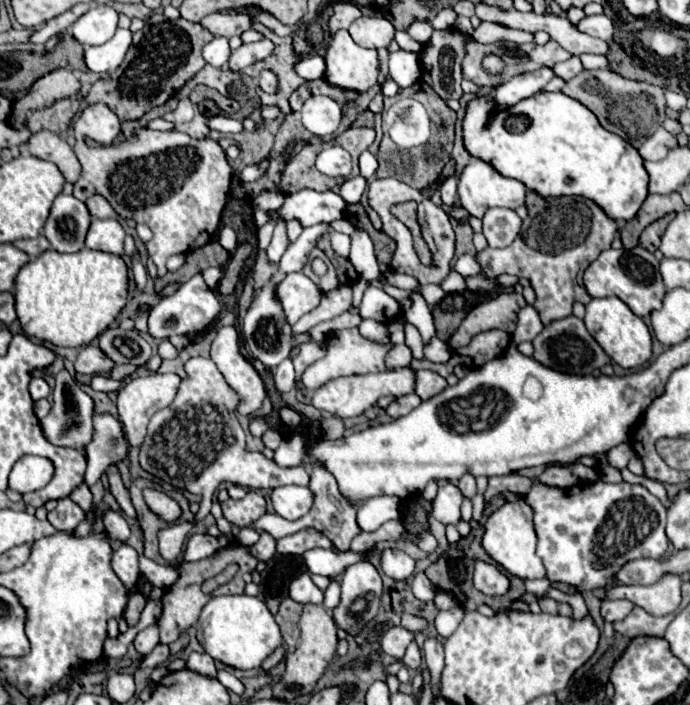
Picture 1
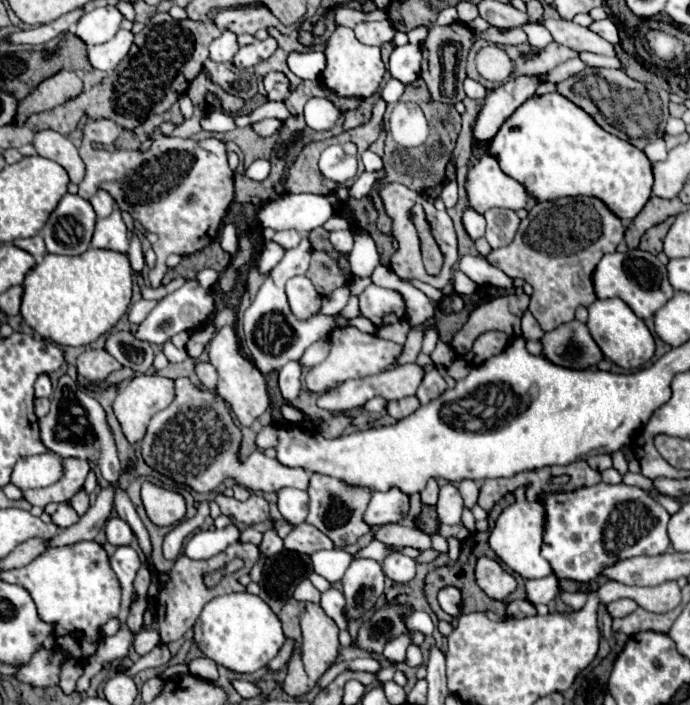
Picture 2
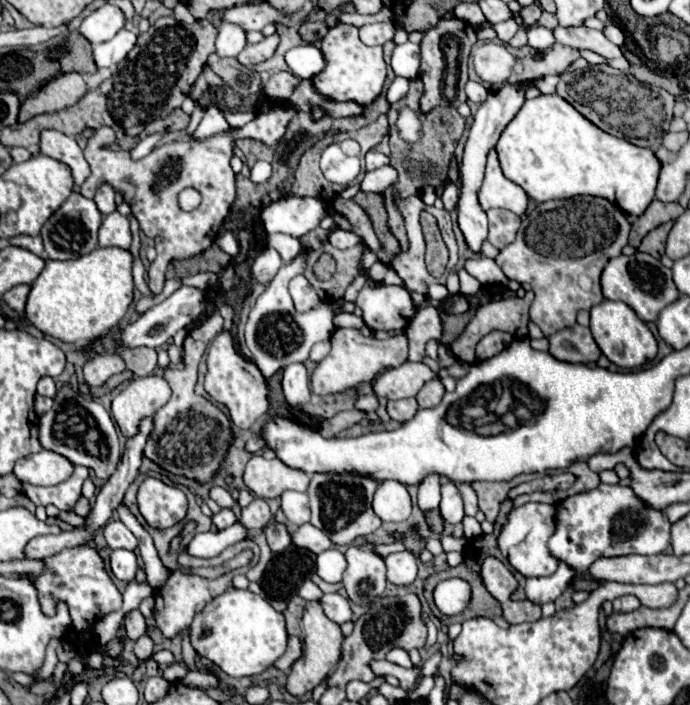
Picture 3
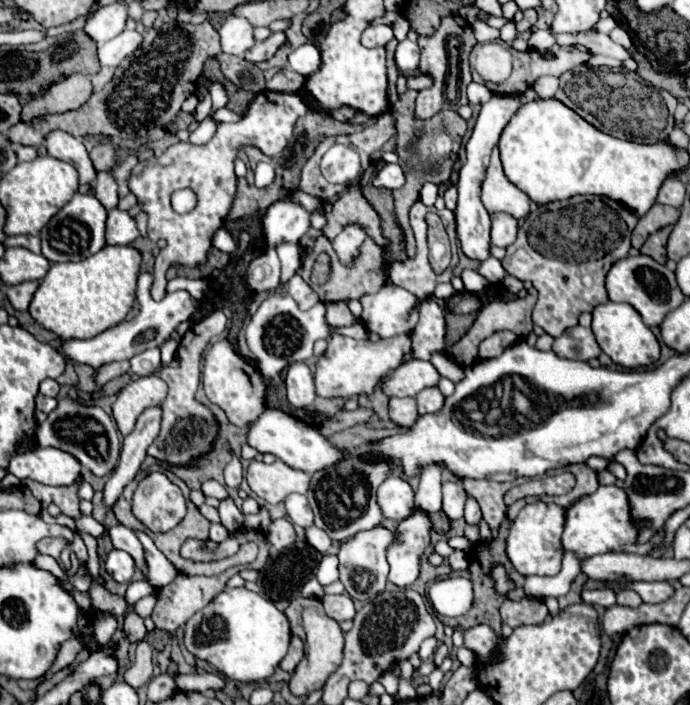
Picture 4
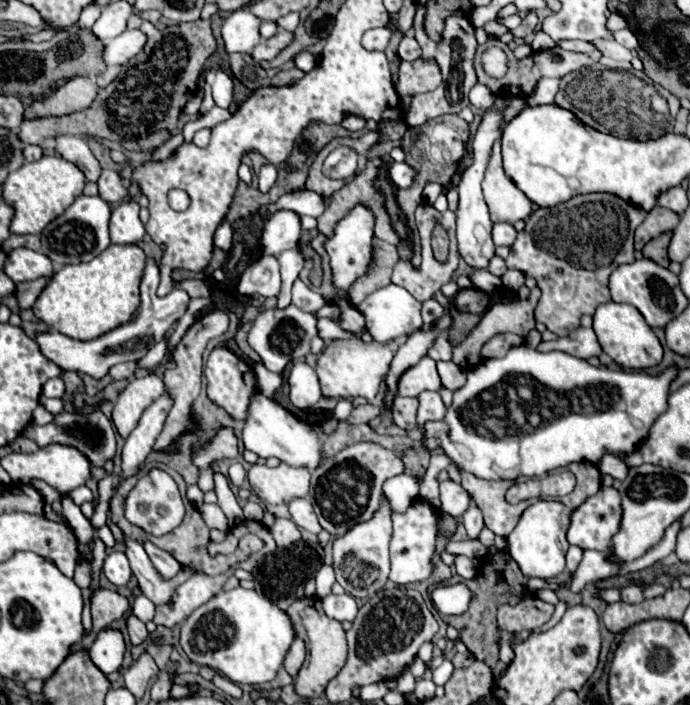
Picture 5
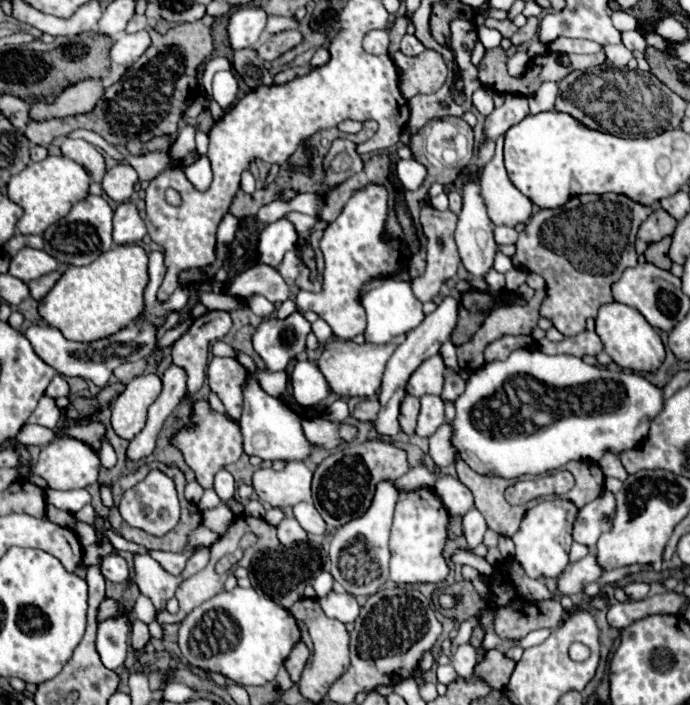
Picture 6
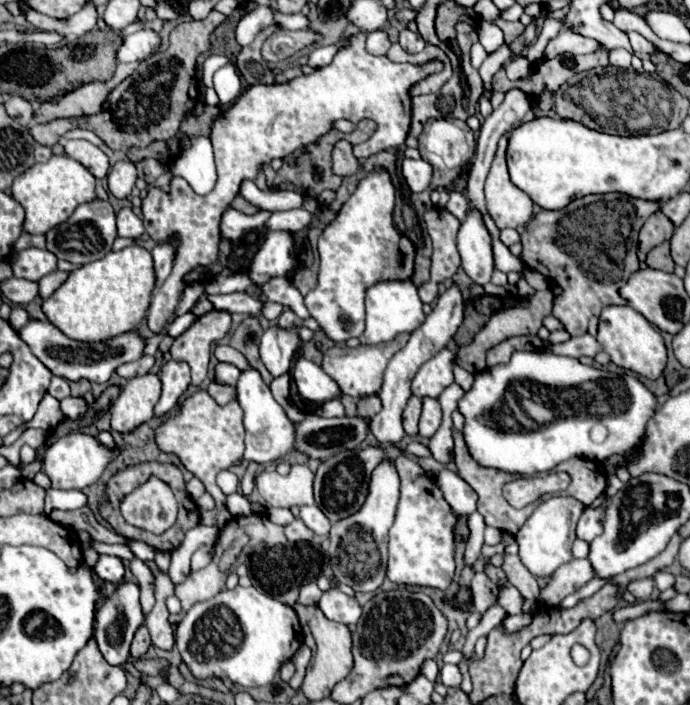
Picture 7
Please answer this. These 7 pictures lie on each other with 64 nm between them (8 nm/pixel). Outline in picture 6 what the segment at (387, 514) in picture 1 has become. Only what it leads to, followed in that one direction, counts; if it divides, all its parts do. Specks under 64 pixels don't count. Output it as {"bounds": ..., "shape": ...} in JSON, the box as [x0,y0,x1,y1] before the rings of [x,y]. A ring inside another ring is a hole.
{"bounds":[396,466,438,490],"shape":[[[418,466],[418,468],[410,468],[404,476],[400,476],[396,480],[398,490],[416,490],[422,486],[434,486],[438,480],[438,474],[434,470],[428,470],[426,466]]]}

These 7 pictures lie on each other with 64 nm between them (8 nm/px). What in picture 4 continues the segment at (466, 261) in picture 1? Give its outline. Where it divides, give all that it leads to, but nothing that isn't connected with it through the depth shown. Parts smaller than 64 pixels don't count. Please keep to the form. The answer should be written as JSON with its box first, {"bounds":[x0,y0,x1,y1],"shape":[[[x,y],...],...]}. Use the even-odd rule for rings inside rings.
{"bounds":[478,256,506,284],"shape":[[[492,256],[480,264],[478,272],[480,272],[484,278],[488,278],[490,282],[494,282],[494,284],[496,284],[496,282],[502,282],[502,278],[506,276],[506,270],[504,270],[502,262],[500,262],[498,258],[492,258]]]}

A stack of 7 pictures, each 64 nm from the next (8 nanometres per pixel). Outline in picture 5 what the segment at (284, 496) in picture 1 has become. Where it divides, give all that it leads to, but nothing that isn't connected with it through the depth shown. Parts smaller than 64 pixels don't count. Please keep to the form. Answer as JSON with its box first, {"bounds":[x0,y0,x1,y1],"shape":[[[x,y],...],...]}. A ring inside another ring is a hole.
{"bounds":[290,498,322,534],"shape":[[[304,498],[292,500],[292,502],[290,502],[290,514],[292,514],[292,520],[294,520],[300,528],[304,528],[304,530],[308,530],[308,532],[312,532],[312,534],[322,532],[320,522],[316,520],[316,514],[312,512],[312,504],[310,504],[308,500],[304,500]]]}

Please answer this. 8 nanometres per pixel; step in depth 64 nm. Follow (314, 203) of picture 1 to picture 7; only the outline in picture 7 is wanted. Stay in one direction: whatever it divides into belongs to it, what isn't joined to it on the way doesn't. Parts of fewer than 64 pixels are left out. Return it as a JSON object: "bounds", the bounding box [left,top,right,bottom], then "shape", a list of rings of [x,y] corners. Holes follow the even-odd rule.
{"bounds":[248,232,296,286],"shape":[[[268,232],[262,248],[256,252],[248,276],[256,280],[256,286],[264,284],[264,280],[270,280],[272,276],[286,278],[288,272],[294,270],[296,262],[290,256],[292,236],[290,232]]]}

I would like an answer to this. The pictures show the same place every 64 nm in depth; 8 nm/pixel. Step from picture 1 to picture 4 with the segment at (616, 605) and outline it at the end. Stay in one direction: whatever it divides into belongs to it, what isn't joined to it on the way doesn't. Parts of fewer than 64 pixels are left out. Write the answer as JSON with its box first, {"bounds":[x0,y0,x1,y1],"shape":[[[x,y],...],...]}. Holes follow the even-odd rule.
{"bounds":[616,588,642,608],"shape":[[[628,588],[618,590],[618,600],[616,600],[616,602],[618,602],[618,604],[622,604],[622,606],[630,606],[630,608],[636,608],[636,606],[640,606],[640,604],[642,604],[640,594],[638,594],[638,592],[634,592],[634,590],[628,590]]]}

